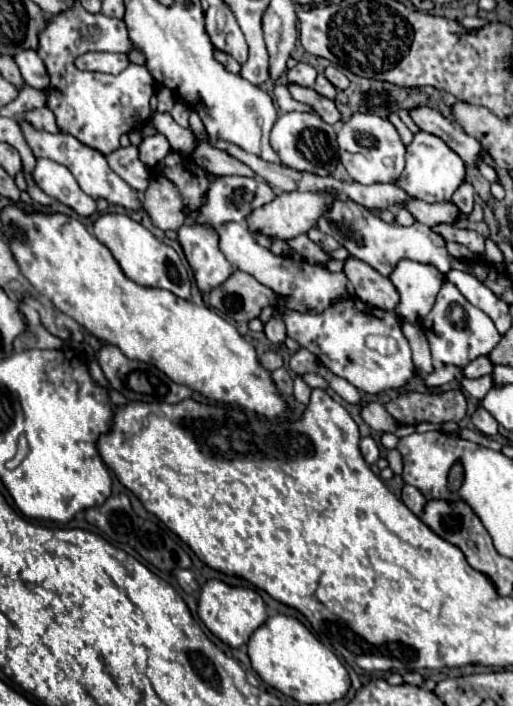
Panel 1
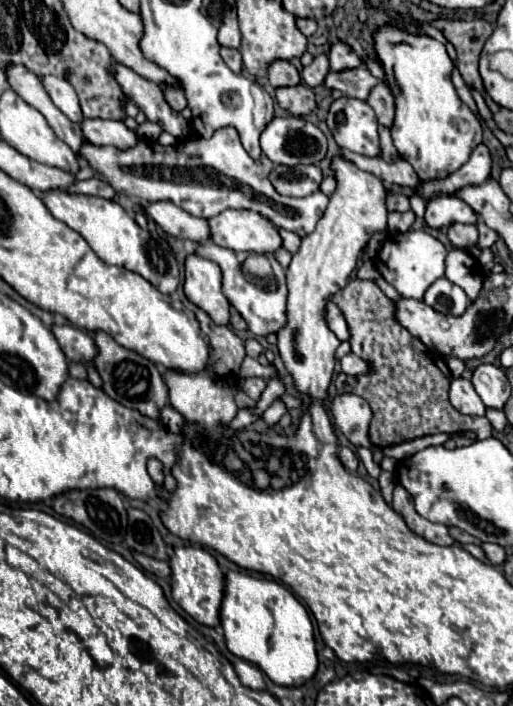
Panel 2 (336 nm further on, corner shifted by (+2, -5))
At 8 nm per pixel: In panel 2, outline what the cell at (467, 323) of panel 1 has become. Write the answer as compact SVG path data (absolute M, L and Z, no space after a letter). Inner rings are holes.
M447 278L435 280L427 288L427 292L423 296L423 302L429 304L431 308L435 308L441 314L453 314L453 316L463 314L465 308L471 304L467 294L459 286L451 284Z

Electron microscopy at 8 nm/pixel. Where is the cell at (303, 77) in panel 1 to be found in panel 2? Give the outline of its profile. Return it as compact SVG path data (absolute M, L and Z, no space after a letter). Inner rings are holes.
M321 54L321 56L317 56L309 66L303 68L301 78L303 78L303 82L305 82L307 86L313 88L313 86L323 84L323 80L325 80L327 74L329 74L329 58L327 58L327 54Z

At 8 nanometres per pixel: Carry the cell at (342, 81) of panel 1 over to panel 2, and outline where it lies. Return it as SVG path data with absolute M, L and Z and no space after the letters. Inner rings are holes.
M335 42L329 50L329 62L331 62L331 70L347 70L347 68L357 68L363 64L363 60L353 52L353 48L349 44L343 42Z

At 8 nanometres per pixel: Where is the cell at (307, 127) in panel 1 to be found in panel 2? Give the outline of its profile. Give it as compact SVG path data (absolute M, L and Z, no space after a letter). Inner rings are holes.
M273 118L261 134L261 150L273 164L297 166L297 164L319 164L327 154L325 134L303 118Z

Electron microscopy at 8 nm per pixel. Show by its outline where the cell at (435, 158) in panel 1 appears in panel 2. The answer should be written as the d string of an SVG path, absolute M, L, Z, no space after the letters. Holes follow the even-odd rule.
M383 24L373 34L373 44L377 58L385 70L385 80L389 84L389 90L395 96L395 120L391 130L391 138L395 148L399 150L399 156L405 158L417 172L417 176L427 180L441 180L459 170L467 158L471 156L473 148L481 142L481 122L477 116L459 100L453 82L451 82L451 70L453 62L441 42L427 34L413 34L397 24Z

